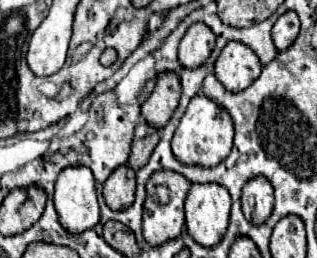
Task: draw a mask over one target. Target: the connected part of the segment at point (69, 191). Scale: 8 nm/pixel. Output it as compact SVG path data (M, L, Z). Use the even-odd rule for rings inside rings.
M65 168L57 178L53 202L59 222L69 234L91 230L99 222L95 178L89 168Z

